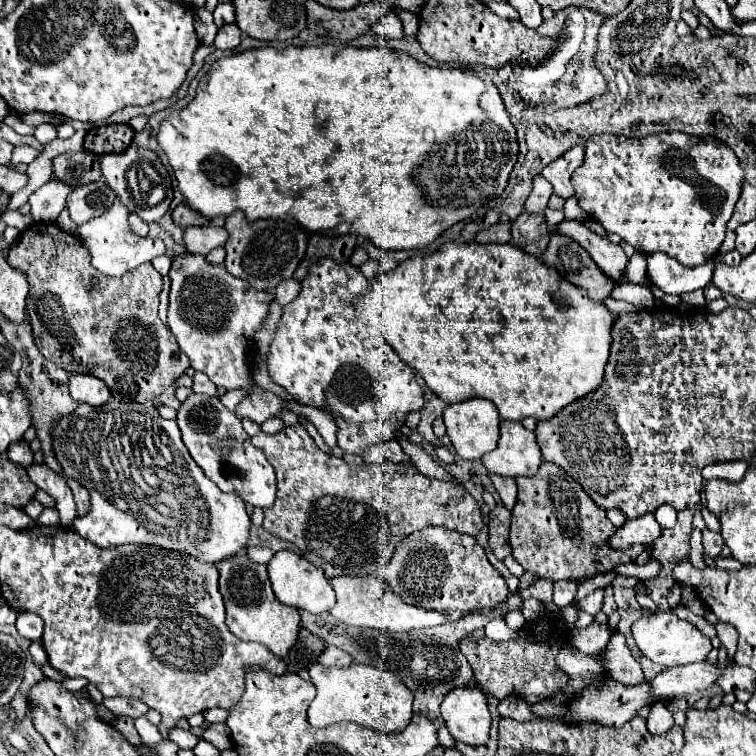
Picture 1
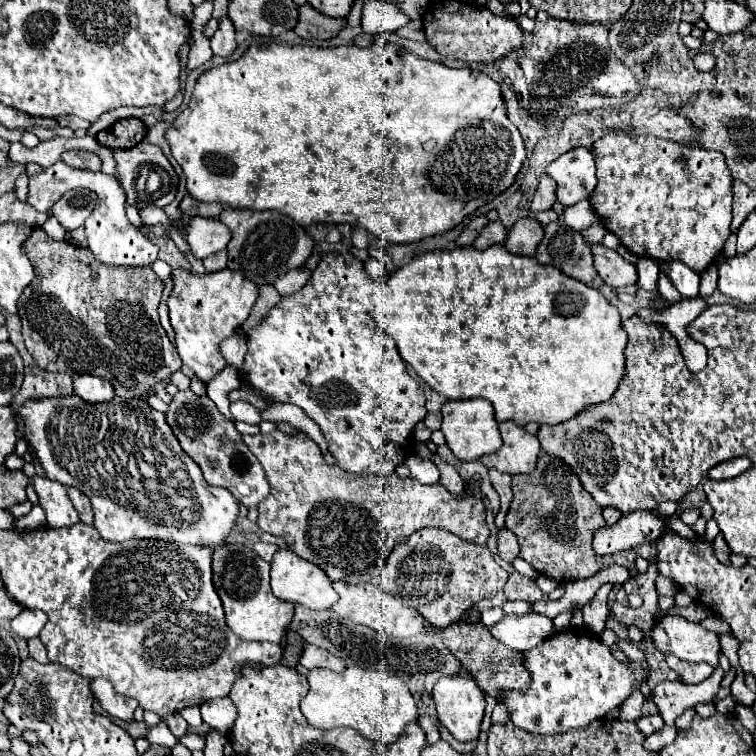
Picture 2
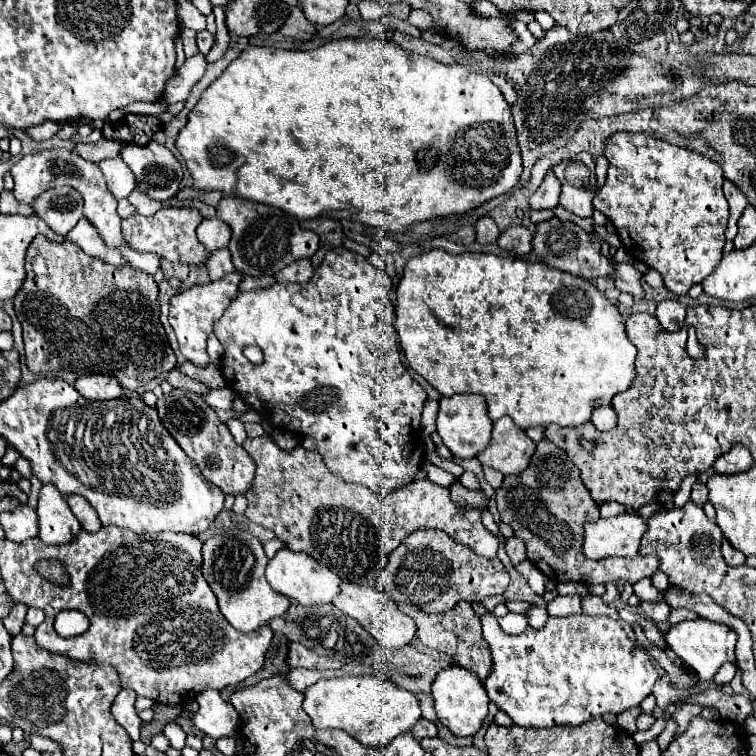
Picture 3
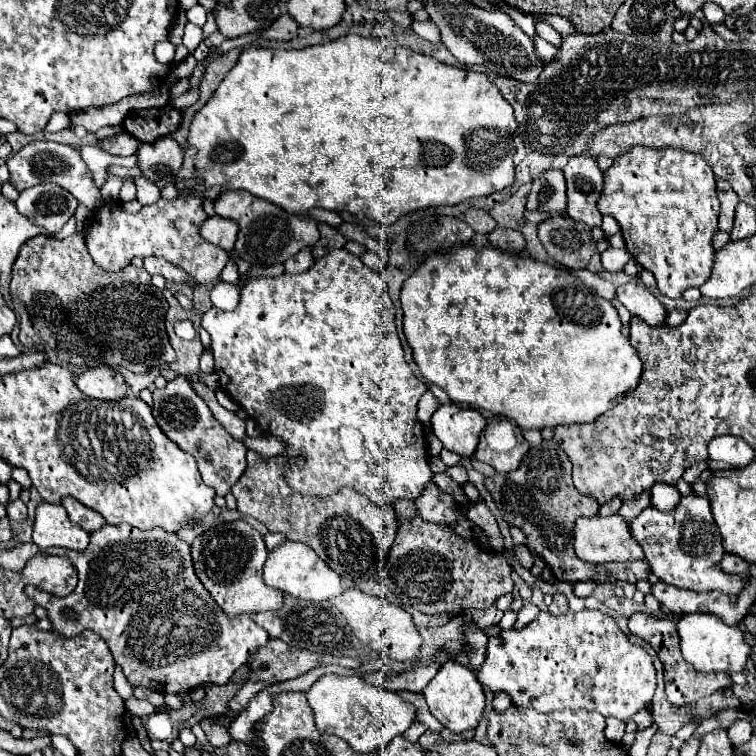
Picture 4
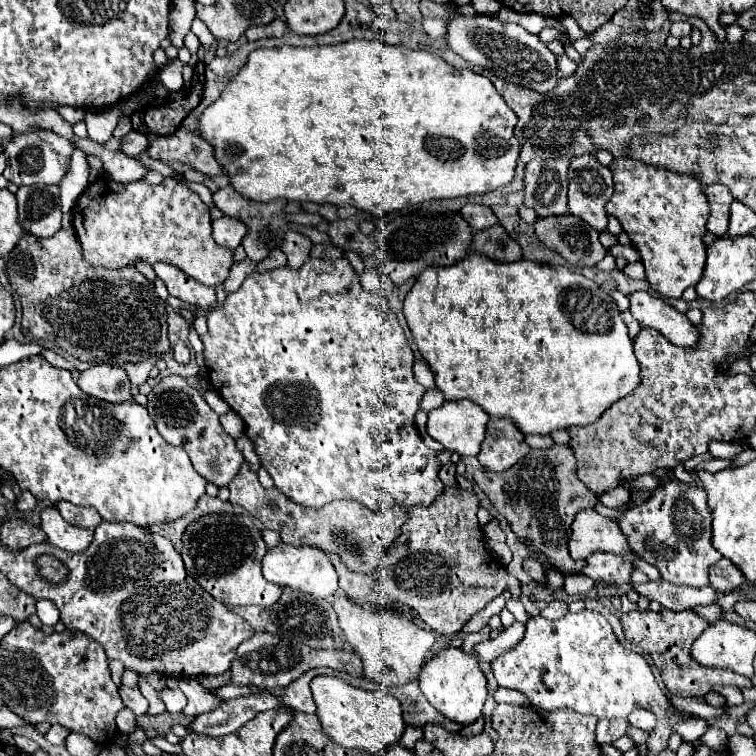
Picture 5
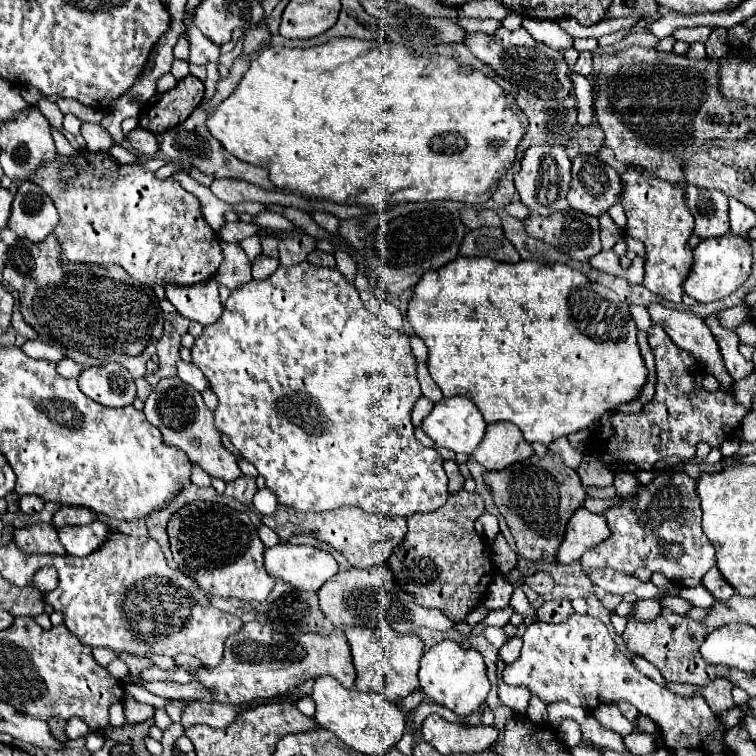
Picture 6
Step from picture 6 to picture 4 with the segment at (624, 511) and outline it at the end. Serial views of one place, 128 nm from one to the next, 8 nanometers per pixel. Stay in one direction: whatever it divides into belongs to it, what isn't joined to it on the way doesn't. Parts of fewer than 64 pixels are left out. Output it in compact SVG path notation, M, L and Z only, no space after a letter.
M696 494L682 496L680 504L670 512L658 512L656 508L648 506L640 512L640 516L636 516L630 522L630 530L632 536L638 540L638 544L642 546L652 572L662 582L674 584L678 588L690 588L696 592L718 590L730 596L736 596L746 588L748 576L736 580L736 576L724 576L724 572L720 572L720 560L724 548L716 522L712 520L710 502L706 496L696 496Z

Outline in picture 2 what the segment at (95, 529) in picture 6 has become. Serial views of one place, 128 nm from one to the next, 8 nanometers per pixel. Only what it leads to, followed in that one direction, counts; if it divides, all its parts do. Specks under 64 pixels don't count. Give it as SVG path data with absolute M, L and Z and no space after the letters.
M38 474L32 478L32 484L40 498L40 506L46 512L50 528L64 528L78 522L78 512L68 500L66 488L62 484L56 484L54 480L48 480Z

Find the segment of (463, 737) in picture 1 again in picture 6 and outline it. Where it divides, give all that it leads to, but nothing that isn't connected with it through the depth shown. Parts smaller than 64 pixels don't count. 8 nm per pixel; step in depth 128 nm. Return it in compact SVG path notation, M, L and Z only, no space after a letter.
M444 640L430 648L420 660L420 686L428 700L450 708L458 716L470 716L480 710L490 692L490 682L486 676L486 666L476 650L466 650L458 642Z

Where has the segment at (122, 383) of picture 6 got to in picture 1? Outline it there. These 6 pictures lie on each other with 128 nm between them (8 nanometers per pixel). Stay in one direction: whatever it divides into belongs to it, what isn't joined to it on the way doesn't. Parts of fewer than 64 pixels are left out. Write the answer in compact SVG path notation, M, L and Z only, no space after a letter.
M72 374L70 376L70 396L72 400L86 402L90 406L102 406L110 398L110 390L106 384L94 376L84 376L84 374Z

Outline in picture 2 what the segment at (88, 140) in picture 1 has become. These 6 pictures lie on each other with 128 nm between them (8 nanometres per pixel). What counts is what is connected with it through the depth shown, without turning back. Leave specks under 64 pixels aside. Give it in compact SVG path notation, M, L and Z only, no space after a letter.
M138 118L118 120L116 126L98 132L96 140L110 150L126 150L136 146L146 134L146 126Z

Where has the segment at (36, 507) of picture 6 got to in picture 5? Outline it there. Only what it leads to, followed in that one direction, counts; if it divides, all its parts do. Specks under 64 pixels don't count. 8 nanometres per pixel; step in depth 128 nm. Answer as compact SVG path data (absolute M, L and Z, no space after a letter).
M22 490L22 494L18 496L18 504L16 504L16 508L18 508L20 512L26 512L26 510L32 510L34 504L36 504L36 498L34 498L28 490Z

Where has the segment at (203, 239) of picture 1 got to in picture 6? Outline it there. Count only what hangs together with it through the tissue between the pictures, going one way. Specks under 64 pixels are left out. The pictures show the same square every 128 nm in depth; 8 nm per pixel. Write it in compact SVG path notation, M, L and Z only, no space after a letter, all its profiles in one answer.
M228 222L228 224L224 224L224 226L220 228L218 236L220 236L222 242L228 242L228 244L234 242L234 244L238 244L238 242L242 242L242 240L248 238L248 236L258 236L260 230L262 230L262 228L256 226L256 224L246 224L246 222Z

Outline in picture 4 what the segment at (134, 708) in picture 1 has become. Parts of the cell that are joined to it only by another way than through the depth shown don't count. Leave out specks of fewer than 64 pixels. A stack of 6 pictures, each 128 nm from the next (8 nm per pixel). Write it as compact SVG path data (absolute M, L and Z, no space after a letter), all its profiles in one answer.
M116 668L116 672L114 672L114 688L116 688L116 692L120 694L120 698L126 702L126 692L132 692L132 686L128 684L128 680L126 680L126 676L122 674L120 668Z

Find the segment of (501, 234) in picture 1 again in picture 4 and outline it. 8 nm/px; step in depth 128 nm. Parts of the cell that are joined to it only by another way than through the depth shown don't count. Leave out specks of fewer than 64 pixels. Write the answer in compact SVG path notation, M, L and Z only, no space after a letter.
M470 208L466 214L464 214L464 220L466 224L476 232L476 234L490 234L494 228L496 228L496 222L494 218L486 212L486 210L474 210Z

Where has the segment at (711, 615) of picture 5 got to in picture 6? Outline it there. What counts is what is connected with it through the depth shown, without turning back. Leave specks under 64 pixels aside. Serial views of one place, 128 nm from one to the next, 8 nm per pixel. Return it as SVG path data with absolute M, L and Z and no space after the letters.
M672 596L672 598L666 598L664 602L660 602L662 606L666 606L666 608L670 608L672 612L676 612L676 614L682 614L682 616L686 616L692 608L694 608L694 604L690 604L688 600L684 600L684 598L680 598L680 596Z

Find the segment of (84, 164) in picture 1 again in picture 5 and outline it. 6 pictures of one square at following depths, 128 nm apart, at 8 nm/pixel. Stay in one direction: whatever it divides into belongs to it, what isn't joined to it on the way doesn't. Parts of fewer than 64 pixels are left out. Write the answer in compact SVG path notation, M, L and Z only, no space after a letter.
M130 130L122 138L122 144L120 144L120 152L124 152L126 156L132 156L132 158L142 154L146 148L148 148L148 136L142 132L136 132L136 130Z

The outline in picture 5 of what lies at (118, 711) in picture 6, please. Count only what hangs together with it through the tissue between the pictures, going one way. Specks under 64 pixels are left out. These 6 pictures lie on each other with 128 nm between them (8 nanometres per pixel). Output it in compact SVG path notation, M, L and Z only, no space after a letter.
M124 708L116 716L116 724L118 724L122 734L132 734L136 730L136 714L130 708Z

